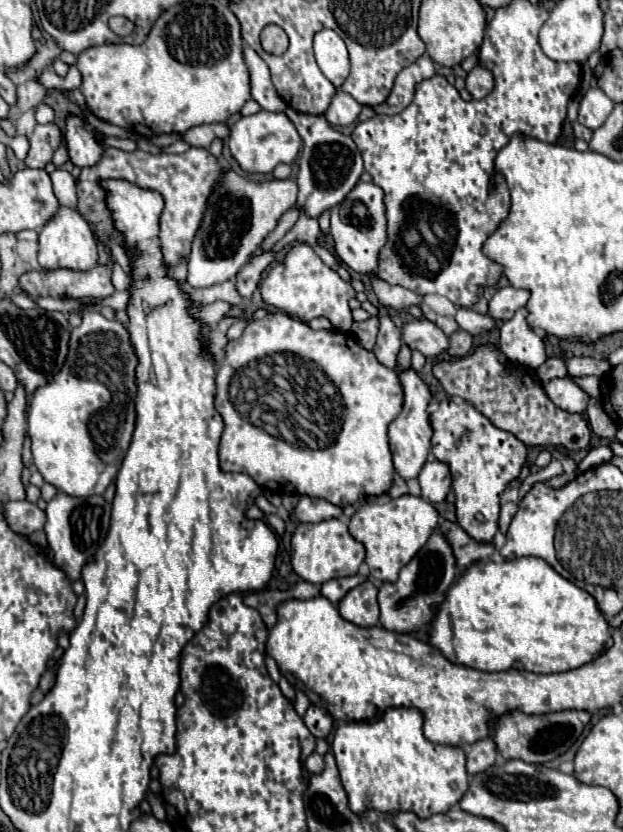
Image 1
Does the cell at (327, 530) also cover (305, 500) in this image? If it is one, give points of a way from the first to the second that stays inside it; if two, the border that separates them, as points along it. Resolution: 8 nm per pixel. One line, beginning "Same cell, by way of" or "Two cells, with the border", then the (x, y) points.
Two cells, with the border (299, 523), (321, 523), (322, 521), (329, 521), (330, 519), (342, 518)

